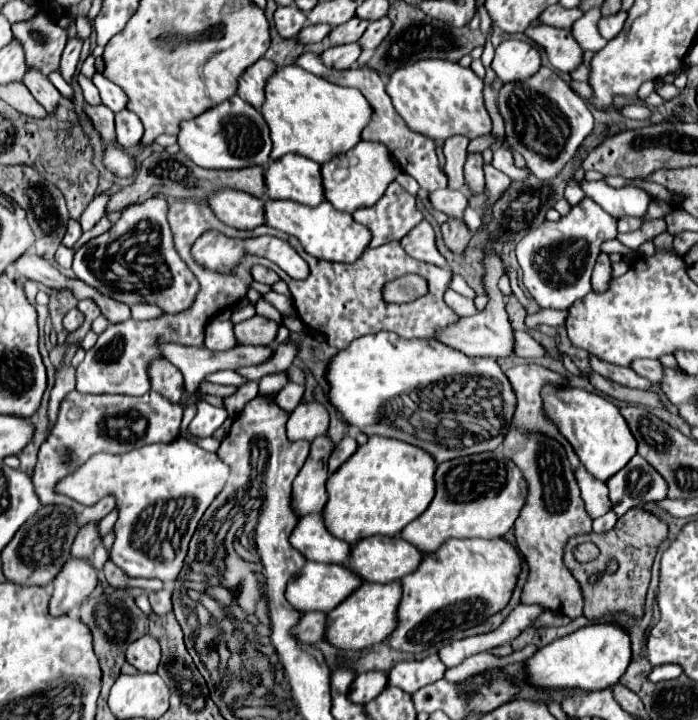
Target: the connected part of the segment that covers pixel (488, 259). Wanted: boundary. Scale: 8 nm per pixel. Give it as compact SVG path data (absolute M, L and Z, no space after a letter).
M496 251L484 253L482 267L484 267L482 287L488 295L486 307L472 317L464 317L458 323L452 323L444 329L438 329L434 339L452 347L452 349L456 349L456 351L460 351L460 353L464 353L464 355L468 355L468 357L494 357L494 359L508 357L508 355L512 355L512 325L510 325L506 309L504 309L504 295L498 289L498 281L504 275L502 257Z

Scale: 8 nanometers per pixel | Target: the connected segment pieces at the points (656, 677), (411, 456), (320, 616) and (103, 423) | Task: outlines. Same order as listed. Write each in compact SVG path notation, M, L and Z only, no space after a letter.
M660 665L660 667L652 669L650 681L666 681L666 679L676 679L680 675L682 675L680 667L676 667L676 665Z
M380 435L368 437L366 445L358 447L352 459L328 479L326 527L350 545L372 535L398 535L430 505L434 471L436 461L424 449Z
M310 611L310 613L304 615L302 623L296 625L294 633L298 635L300 641L320 643L320 641L324 641L326 621L328 621L328 613L324 613L324 611Z
M72 391L64 397L60 405L60 415L56 421L56 427L52 429L52 435L42 443L36 463L36 477L32 475L32 483L36 489L36 495L42 505L66 505L74 511L78 527L86 523L98 523L114 509L114 499L102 499L94 507L82 507L78 503L72 503L72 499L64 499L64 495L54 493L54 485L62 479L62 475L68 475L76 471L88 457L94 453L128 453L136 447L152 445L152 443L170 443L178 437L178 427L182 421L182 407L172 404L160 393L148 391L142 397L130 397L130 395L80 395L78 391Z

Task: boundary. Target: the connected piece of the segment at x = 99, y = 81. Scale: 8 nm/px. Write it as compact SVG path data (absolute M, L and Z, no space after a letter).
M96 73L92 81L94 81L94 85L98 87L100 97L102 97L102 103L104 103L108 109L112 109L114 113L126 109L128 97L126 97L126 93L124 93L116 83L112 83L110 79L106 79L106 77L100 75L100 73Z

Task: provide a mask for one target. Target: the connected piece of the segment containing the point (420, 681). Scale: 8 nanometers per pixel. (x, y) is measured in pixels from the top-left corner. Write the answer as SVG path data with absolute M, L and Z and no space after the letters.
M430 655L422 661L400 661L390 671L390 685L404 689L406 693L414 693L424 685L436 683L446 673L446 665L436 657Z

